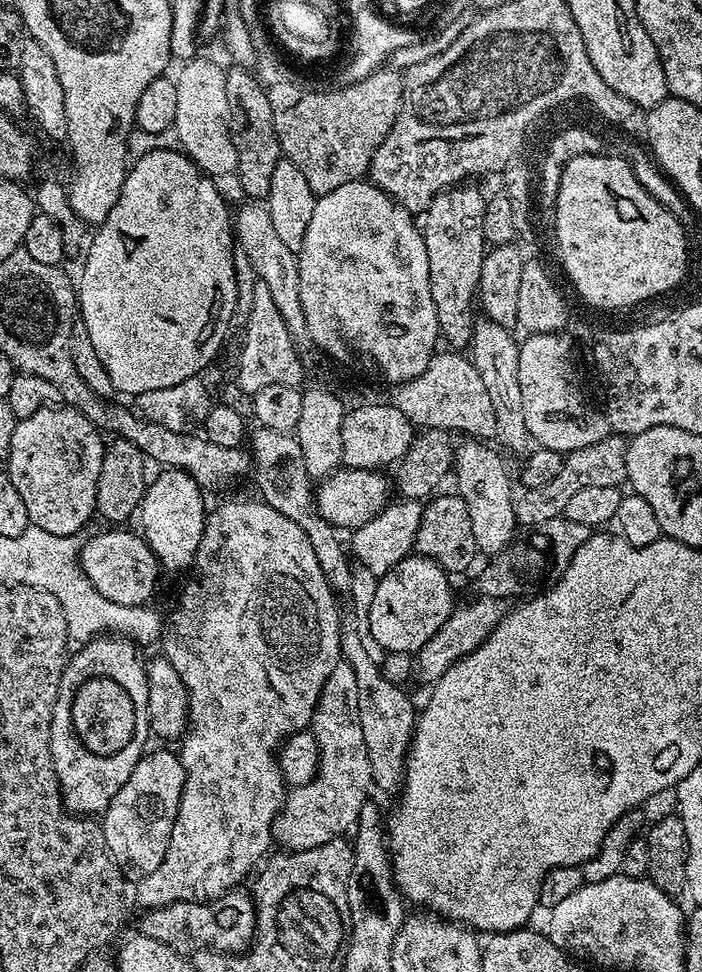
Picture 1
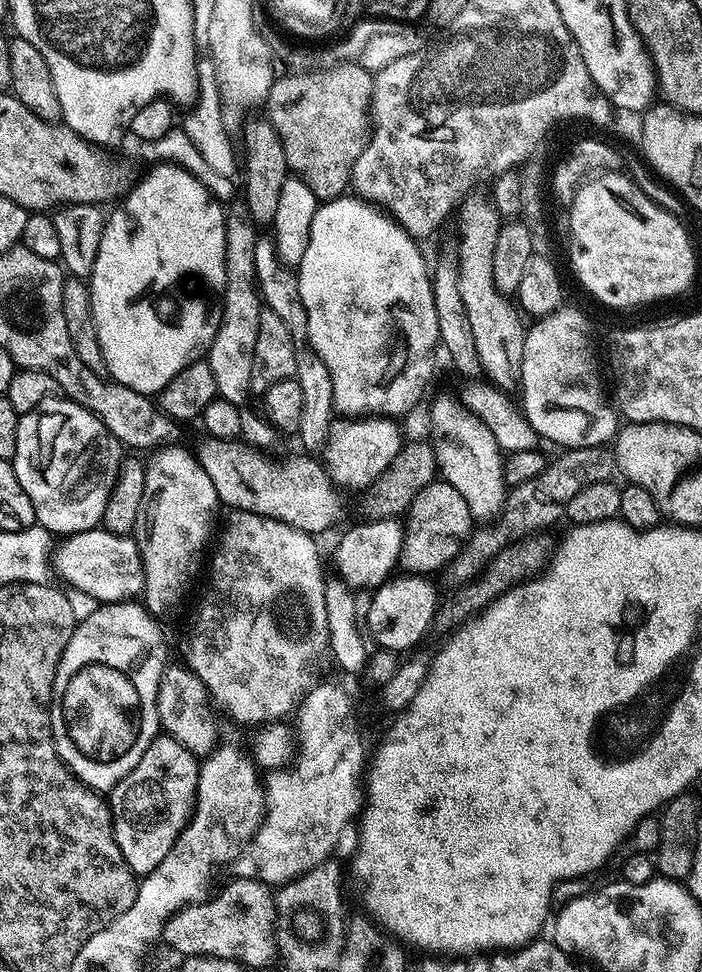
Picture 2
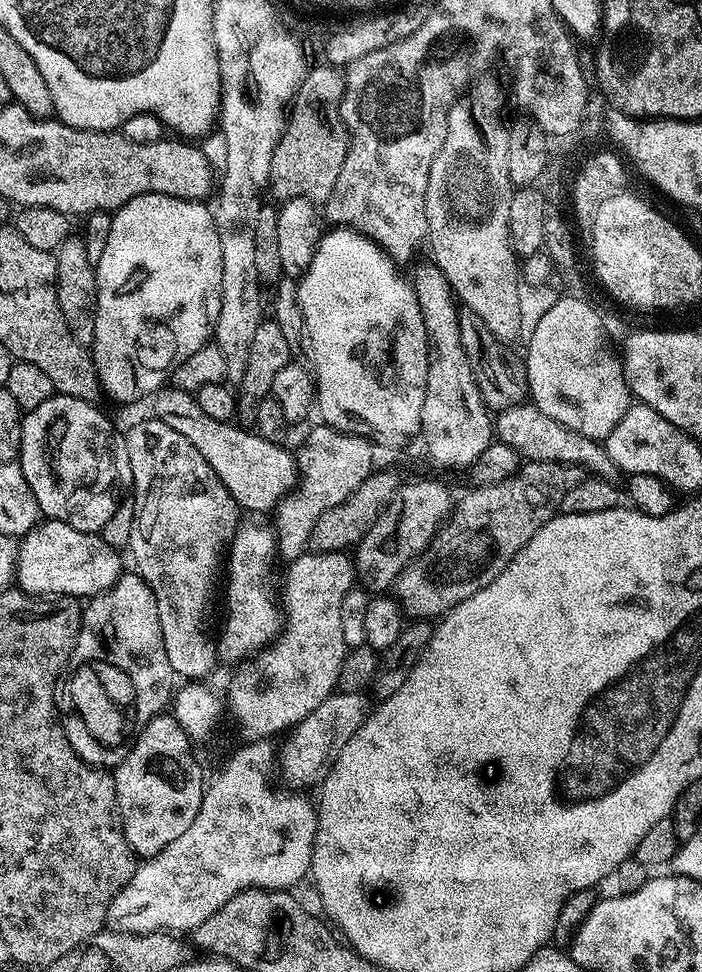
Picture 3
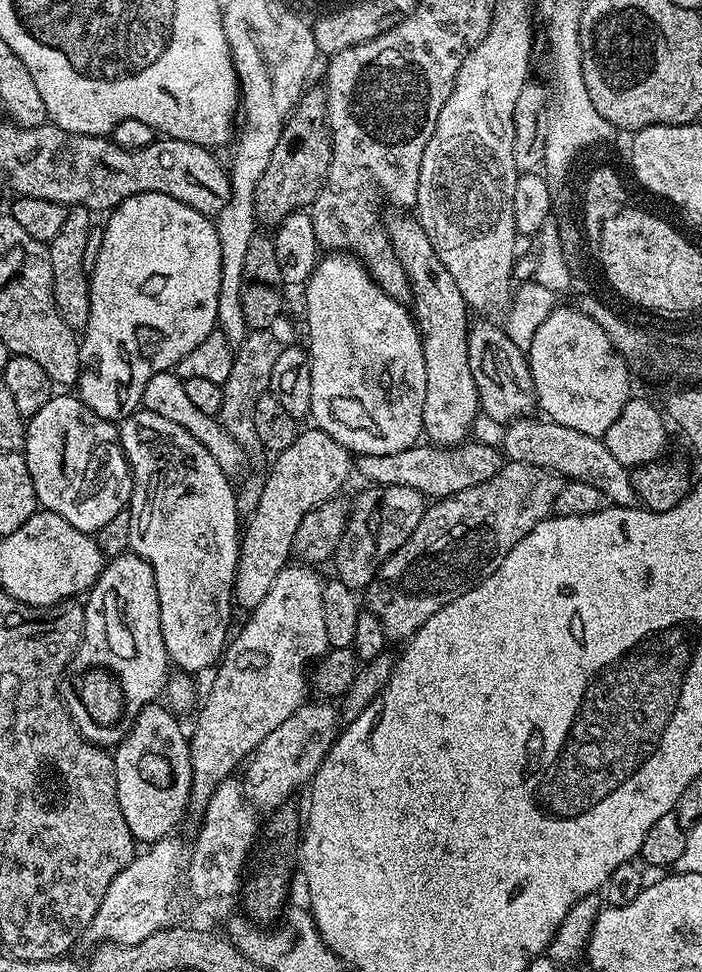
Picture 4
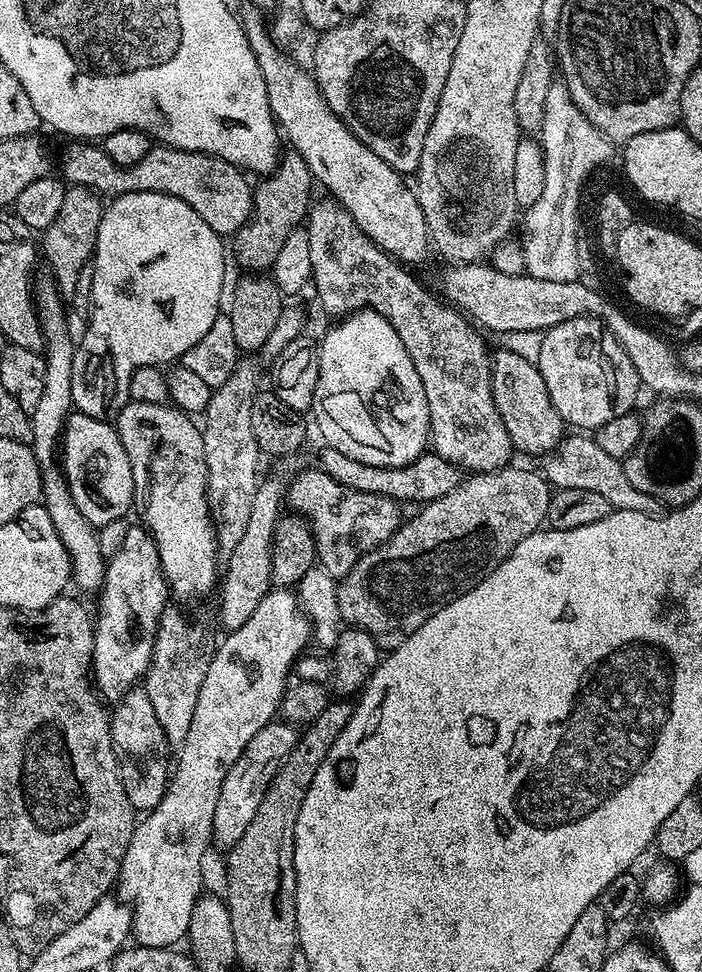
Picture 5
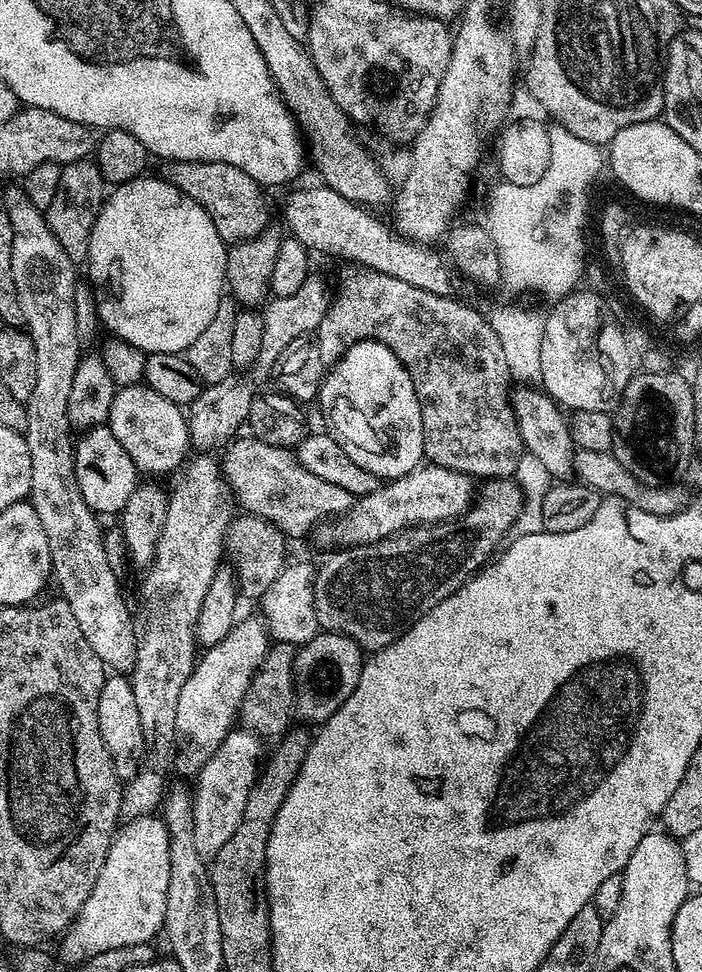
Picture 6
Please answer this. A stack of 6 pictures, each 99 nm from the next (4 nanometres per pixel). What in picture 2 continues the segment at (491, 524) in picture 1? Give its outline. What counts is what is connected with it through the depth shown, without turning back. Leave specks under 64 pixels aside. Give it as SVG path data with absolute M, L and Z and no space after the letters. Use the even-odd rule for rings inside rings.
M459 395L440 396L432 404L430 443L436 455L436 471L470 506L473 521L486 522L499 515L504 506L506 485L502 450L488 427L464 404Z

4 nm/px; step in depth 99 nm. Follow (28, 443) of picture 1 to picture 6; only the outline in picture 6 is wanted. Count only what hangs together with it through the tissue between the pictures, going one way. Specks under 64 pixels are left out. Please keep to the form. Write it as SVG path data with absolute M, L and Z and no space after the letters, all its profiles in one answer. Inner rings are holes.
M107 426L89 428L81 436L84 437L75 441L73 468L82 497L94 513L123 512L138 483L136 463L130 458L130 454L126 454L126 450L122 450L122 442L114 438Z

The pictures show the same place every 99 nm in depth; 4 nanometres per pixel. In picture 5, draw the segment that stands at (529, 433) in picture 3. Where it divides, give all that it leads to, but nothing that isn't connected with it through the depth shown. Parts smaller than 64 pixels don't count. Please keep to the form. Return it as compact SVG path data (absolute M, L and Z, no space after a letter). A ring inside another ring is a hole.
M568 434L542 457L542 475L553 489L570 488L572 490L591 490L602 494L613 509L634 510L637 514L652 514L657 511L658 502L643 490L637 490L626 478L621 461L615 460L606 450L598 446L598 442L588 434Z

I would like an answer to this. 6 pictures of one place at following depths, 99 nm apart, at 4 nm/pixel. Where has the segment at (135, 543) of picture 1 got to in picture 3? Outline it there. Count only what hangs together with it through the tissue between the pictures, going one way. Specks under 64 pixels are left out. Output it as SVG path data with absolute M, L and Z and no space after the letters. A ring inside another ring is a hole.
M41 519L18 544L15 579L19 587L37 598L71 596L91 598L113 588L122 575L121 553L97 533L74 530L61 520Z

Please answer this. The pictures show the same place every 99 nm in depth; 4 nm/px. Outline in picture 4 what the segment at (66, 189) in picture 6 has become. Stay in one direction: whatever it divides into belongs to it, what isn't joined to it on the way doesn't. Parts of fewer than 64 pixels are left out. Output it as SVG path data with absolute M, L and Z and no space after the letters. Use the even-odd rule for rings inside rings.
M69 207L62 230L58 230L58 234L47 241L50 270L54 270L54 306L58 306L62 322L66 322L66 326L70 326L70 330L77 334L83 333L84 327L90 322L90 273L86 270L84 258L86 242L94 227L92 216L93 213L87 208Z

